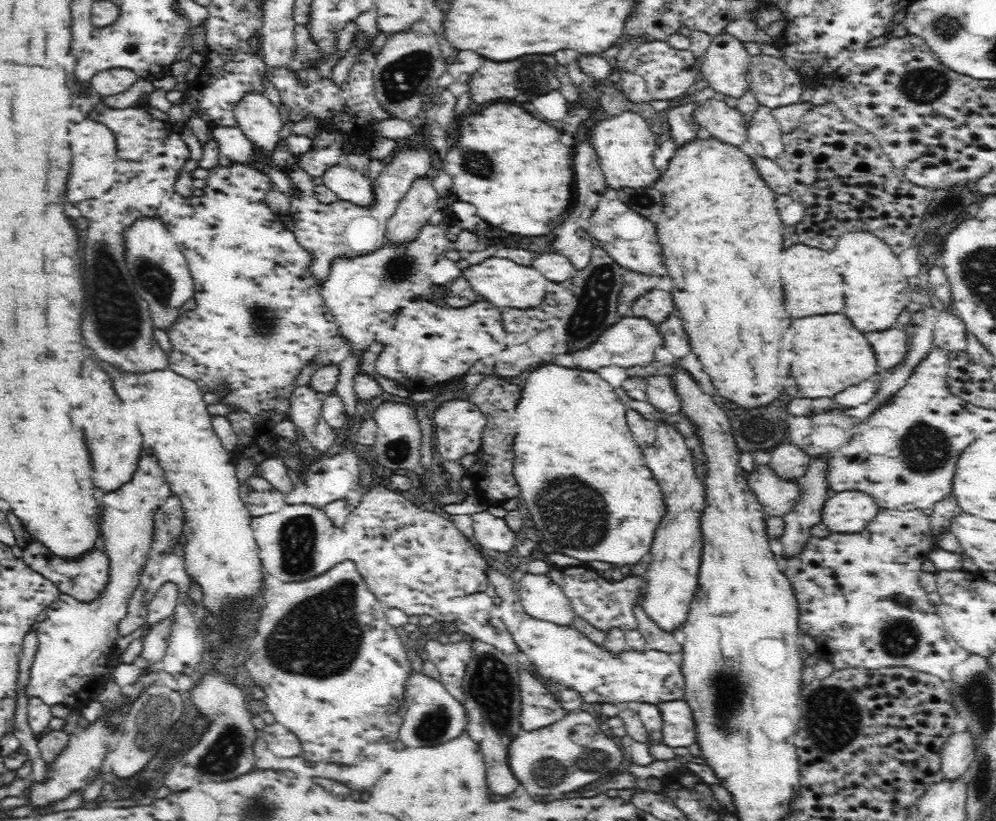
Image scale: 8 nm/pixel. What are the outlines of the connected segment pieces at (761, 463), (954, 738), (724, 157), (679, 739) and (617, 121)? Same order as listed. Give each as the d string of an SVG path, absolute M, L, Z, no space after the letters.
M764 457L758 461L756 470L747 473L747 482L753 494L762 503L766 515L784 516L800 494L794 480L778 478L771 472Z
M967 732L953 733L942 743L939 775L943 780L957 780L973 759L973 742Z
M696 139L689 143L681 145L675 152L675 155L668 164L666 169L666 186L662 197L662 218L656 226L656 236L658 242L662 242L662 258L664 258L664 266L668 270L669 284L671 285L671 299L673 302L674 313L682 323L682 328L687 336L689 342L690 352L696 354L696 358L702 364L702 370L710 376L712 386L716 388L716 392L733 402L734 406L752 410L752 408L762 408L768 406L774 398L780 396L780 392L784 390L784 382L788 376L788 368L782 366L778 362L778 354L782 354L782 334L786 332L786 328L790 326L790 316L786 314L784 306L782 306L782 250L784 247L784 235L782 235L782 222L774 210L774 200L772 196L775 195L773 190L768 186L762 184L763 180L758 176L756 169L753 167L749 155L738 149L736 146L724 144L719 140Z
M668 700L655 704L661 720L660 742L674 747L688 747L695 742L695 730L690 707L683 700Z
M624 110L616 116L596 120L590 128L590 142L605 184L618 190L620 187L650 187L660 178L654 165L654 148L657 135L648 128L646 121L634 111Z

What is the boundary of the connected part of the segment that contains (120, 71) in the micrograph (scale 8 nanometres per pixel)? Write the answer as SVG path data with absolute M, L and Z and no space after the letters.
M107 68L96 72L90 78L90 88L100 97L112 96L125 92L138 81L138 76L132 71L123 68Z

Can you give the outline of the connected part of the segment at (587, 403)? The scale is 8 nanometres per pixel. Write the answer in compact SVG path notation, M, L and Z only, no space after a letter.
M554 362L540 363L538 368L530 368L530 372L526 374L524 386L521 387L519 397L517 398L516 406L514 406L514 414L516 414L514 433L514 465L512 465L511 476L514 477L515 485L518 486L518 496L520 502L526 504L530 518L541 532L541 536L546 539L546 542L554 548L556 553L568 554L574 556L588 566L591 561L601 561L616 567L640 565L642 558L646 554L650 554L650 541L652 540L653 530L666 512L662 493L658 489L658 483L654 481L650 470L646 468L640 447L637 442L632 439L625 412L625 405L622 400L614 392L614 387L607 381L604 381L597 371L588 369L580 370L580 368L568 368L560 366Z

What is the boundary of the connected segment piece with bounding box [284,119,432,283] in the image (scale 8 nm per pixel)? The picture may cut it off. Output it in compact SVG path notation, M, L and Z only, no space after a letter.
M426 119L422 130L417 134L418 144L398 152L390 163L384 165L378 177L372 180L375 200L368 208L354 207L344 200L337 200L329 205L320 204L313 195L315 185L311 176L297 162L285 168L286 178L295 190L295 193L287 195L289 200L287 212L294 217L289 229L295 241L309 254L307 272L311 274L313 280L322 283L336 258L356 258L384 246L386 221L394 214L398 201L418 178L431 173L430 151L424 145L425 135L429 134L430 121L431 119Z

